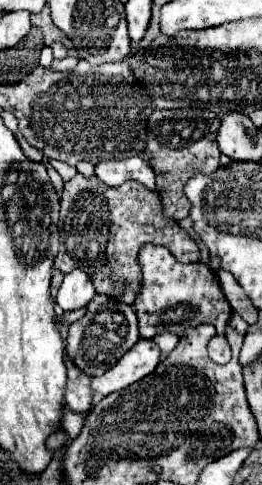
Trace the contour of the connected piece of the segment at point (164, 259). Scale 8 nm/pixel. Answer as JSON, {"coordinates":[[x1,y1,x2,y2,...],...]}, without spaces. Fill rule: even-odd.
{"coordinates":[[144,243,138,251,138,265,142,273,140,291,134,301,134,311,138,315,138,329,142,339,152,339,158,333,170,331,182,337,190,327,204,323,226,329,232,317,232,305,222,293,216,273,200,263,178,263,176,257,160,245]]}

